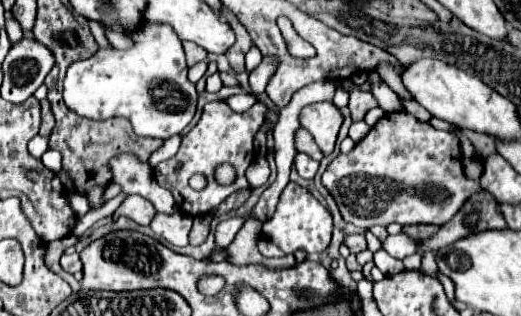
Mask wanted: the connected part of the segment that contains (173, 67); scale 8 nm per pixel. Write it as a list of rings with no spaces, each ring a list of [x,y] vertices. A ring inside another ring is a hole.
[[[146,21],[138,31],[130,33],[130,37],[134,39],[134,47],[128,51],[98,49],[98,53],[94,53],[92,57],[72,63],[64,79],[64,101],[68,103],[70,109],[88,119],[126,117],[130,119],[134,131],[142,137],[168,139],[172,135],[182,133],[196,113],[198,93],[194,83],[188,79],[188,65],[184,59],[180,39],[168,25],[152,25]]]

